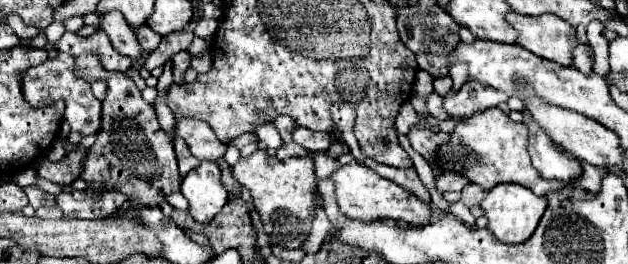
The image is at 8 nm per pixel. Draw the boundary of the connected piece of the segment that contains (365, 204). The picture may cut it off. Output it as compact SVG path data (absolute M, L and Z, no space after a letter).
M353 161L339 171L333 173L335 181L335 195L339 209L353 219L363 221L375 221L375 219L401 219L407 225L427 225L431 221L431 207L427 203L421 203L413 193L403 189L401 185L377 175L369 167Z

